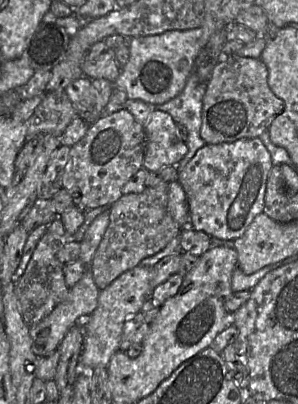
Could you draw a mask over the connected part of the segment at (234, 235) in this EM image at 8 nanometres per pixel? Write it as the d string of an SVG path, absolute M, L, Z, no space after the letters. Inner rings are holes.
M259 138L206 144L178 172L189 212L189 226L221 240L236 240L264 209L271 155Z

